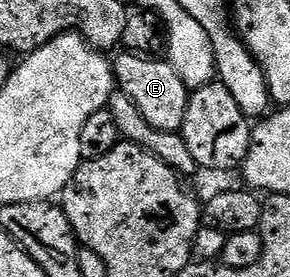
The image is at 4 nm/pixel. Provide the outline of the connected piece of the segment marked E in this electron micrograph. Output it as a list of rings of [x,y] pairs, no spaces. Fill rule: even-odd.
[[[120,53],[114,59],[114,83],[134,105],[138,105],[138,113],[154,125],[154,129],[179,132],[186,117],[190,88],[174,73],[172,64],[160,57]]]

